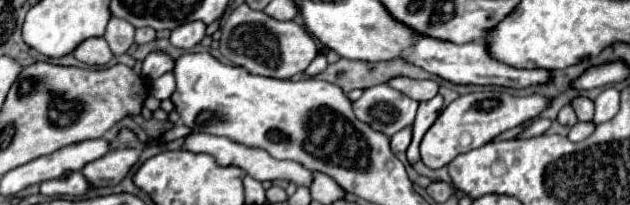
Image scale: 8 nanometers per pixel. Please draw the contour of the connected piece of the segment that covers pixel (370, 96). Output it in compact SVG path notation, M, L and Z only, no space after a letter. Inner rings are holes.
M375 85L363 91L353 103L353 111L363 123L391 137L413 123L417 105L415 99L391 89L389 85Z

